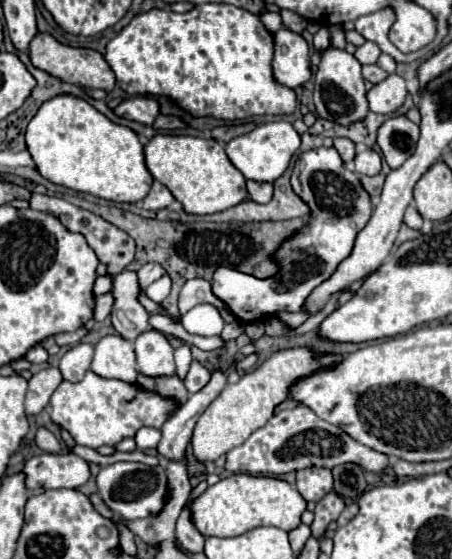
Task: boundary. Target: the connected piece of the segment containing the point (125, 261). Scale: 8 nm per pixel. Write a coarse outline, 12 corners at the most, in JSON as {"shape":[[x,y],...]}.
{"shape":[[35,193],[31,209],[81,233],[107,275],[135,259],[133,237],[65,199]]}

